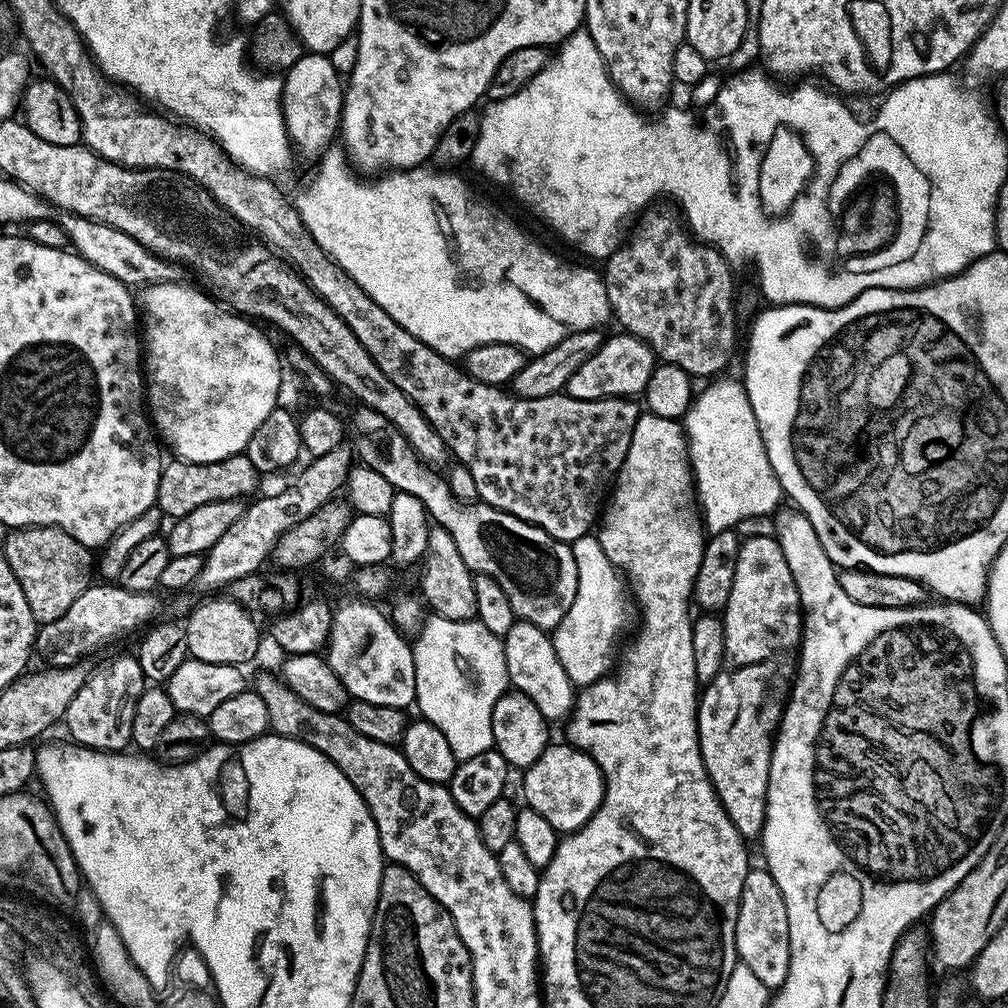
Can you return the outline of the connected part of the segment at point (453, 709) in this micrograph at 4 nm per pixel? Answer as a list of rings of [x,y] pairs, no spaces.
[[[432,614],[425,619],[424,625],[420,631],[416,633],[411,641],[412,657],[414,658],[414,666],[416,667],[416,703],[415,707],[420,708],[419,715],[423,719],[428,720],[434,726],[438,726],[438,730],[442,730],[442,734],[446,734],[446,742],[450,742],[450,750],[454,750],[457,761],[466,758],[474,758],[474,754],[482,754],[486,750],[494,747],[492,742],[492,715],[494,714],[494,702],[498,702],[500,695],[509,687],[507,676],[506,658],[503,654],[503,639],[494,634],[490,634],[490,630],[486,630],[486,626],[482,626],[482,622],[475,618],[471,620],[451,620],[450,618],[442,618],[441,616]]]

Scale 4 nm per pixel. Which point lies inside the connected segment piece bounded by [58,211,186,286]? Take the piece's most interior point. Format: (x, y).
(107, 248)

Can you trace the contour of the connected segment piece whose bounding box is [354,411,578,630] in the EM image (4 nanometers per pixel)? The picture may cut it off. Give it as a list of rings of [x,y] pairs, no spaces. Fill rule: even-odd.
[[[365,411],[363,415],[364,429],[354,443],[359,463],[378,470],[396,491],[414,494],[428,512],[431,523],[454,538],[454,546],[458,546],[458,554],[462,554],[462,562],[466,562],[468,569],[494,578],[502,586],[517,620],[528,620],[545,630],[556,628],[566,610],[570,610],[570,602],[574,602],[578,590],[578,566],[574,566],[571,547],[514,514],[506,514],[483,502],[457,500],[447,479],[437,469],[429,468],[382,414]]]

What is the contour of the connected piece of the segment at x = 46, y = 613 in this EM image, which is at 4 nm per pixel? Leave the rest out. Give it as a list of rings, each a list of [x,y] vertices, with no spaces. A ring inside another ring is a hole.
[[[14,528],[7,535],[2,544],[2,551],[6,554],[6,562],[10,562],[10,570],[14,578],[18,578],[22,586],[22,594],[26,594],[26,602],[30,602],[30,610],[34,614],[37,625],[41,626],[61,618],[62,614],[77,601],[78,596],[93,583],[93,553],[61,528]]]

